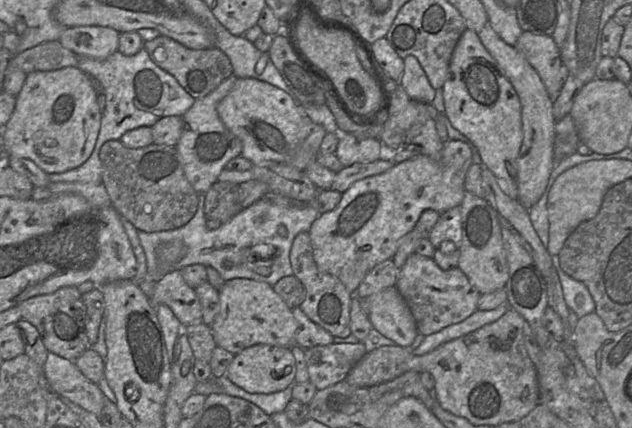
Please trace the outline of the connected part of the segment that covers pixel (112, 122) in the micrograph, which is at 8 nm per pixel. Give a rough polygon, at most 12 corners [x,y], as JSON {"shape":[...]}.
{"shape":[[144,48],[80,59],[105,97],[93,152],[51,182],[102,183],[99,152],[196,101]]}

